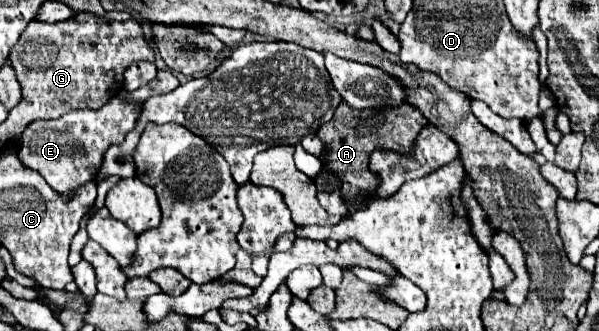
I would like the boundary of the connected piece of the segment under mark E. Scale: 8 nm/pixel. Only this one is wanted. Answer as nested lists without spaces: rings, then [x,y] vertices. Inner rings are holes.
[[[114,97],[96,111],[78,109],[58,119],[34,121],[30,123],[30,127],[26,127],[26,137],[18,151],[18,157],[22,165],[38,171],[56,193],[74,195],[76,189],[80,189],[98,175],[108,147],[120,145],[126,133],[134,129],[138,107],[138,103]]]

